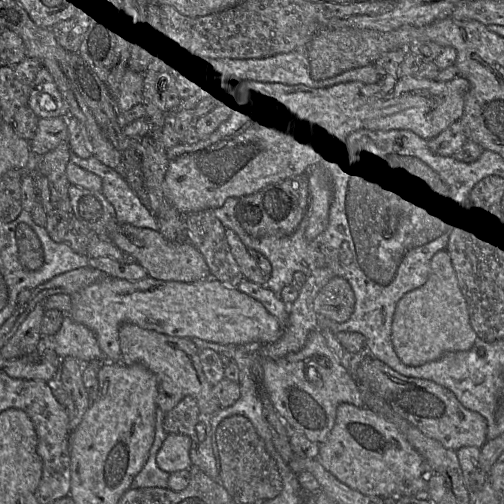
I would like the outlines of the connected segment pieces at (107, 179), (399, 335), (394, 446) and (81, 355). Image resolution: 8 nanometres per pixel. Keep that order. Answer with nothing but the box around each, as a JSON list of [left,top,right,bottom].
[[70,152,159,230],[392,249,477,366],[316,403,426,499],[37,313,106,362]]

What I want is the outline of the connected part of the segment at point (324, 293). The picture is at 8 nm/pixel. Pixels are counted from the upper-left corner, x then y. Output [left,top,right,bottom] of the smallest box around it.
[313,277,355,323]

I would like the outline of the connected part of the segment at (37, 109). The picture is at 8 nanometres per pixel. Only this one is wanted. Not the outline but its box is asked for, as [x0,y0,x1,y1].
[28,67,68,119]

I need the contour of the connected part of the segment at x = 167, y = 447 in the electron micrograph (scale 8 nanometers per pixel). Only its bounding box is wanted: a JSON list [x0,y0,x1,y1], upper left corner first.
[156,434,192,474]

